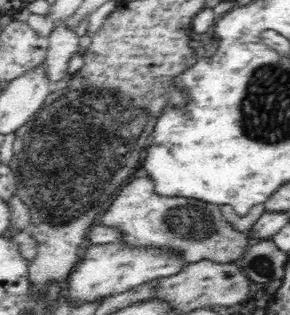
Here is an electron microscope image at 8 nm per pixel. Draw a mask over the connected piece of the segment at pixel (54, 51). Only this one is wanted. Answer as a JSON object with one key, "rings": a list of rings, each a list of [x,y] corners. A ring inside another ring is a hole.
{"rings":[[[64,22],[53,28],[47,37],[49,48],[43,62],[45,75],[53,84],[68,73],[68,62],[71,56],[79,50],[80,38],[74,30],[70,30]]]}

